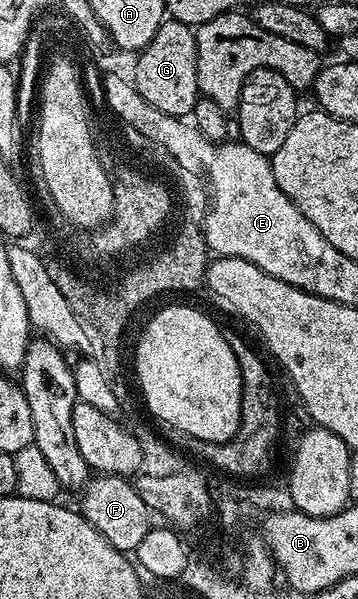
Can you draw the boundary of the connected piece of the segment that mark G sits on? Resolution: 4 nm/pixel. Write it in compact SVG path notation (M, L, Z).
M166 19L158 27L154 39L144 49L139 50L136 70L130 73L134 87L155 109L168 113L171 117L183 118L191 114L198 96L196 78L196 34L193 26Z

